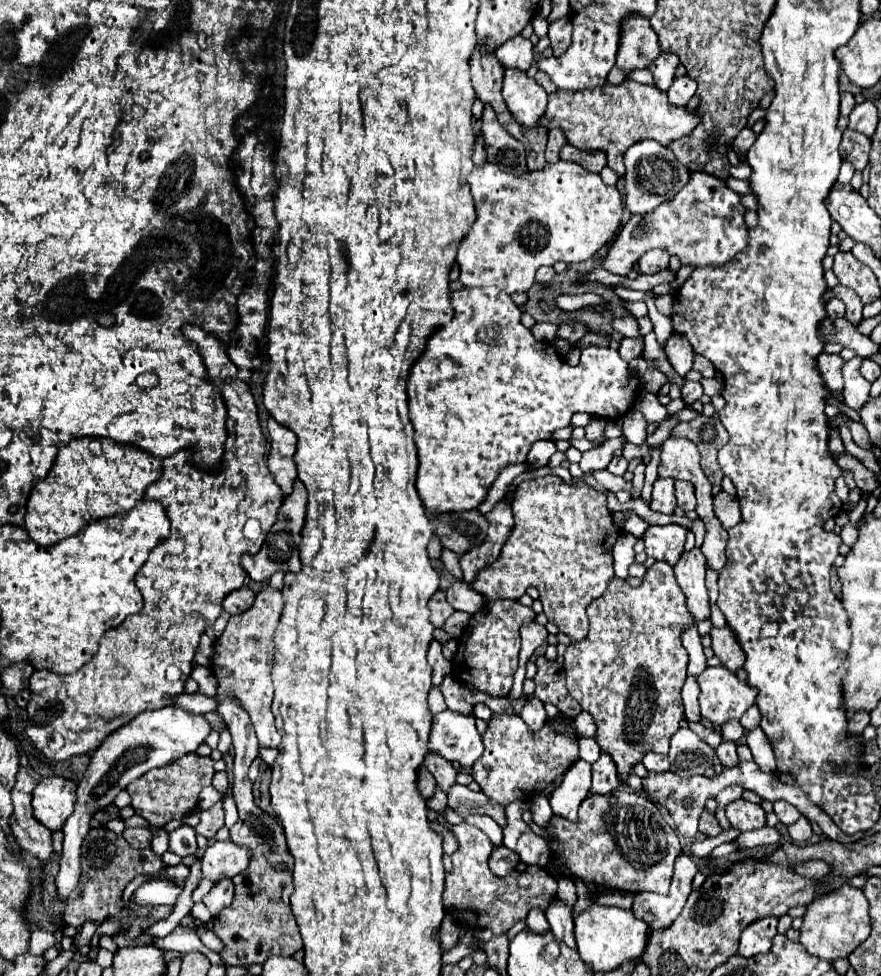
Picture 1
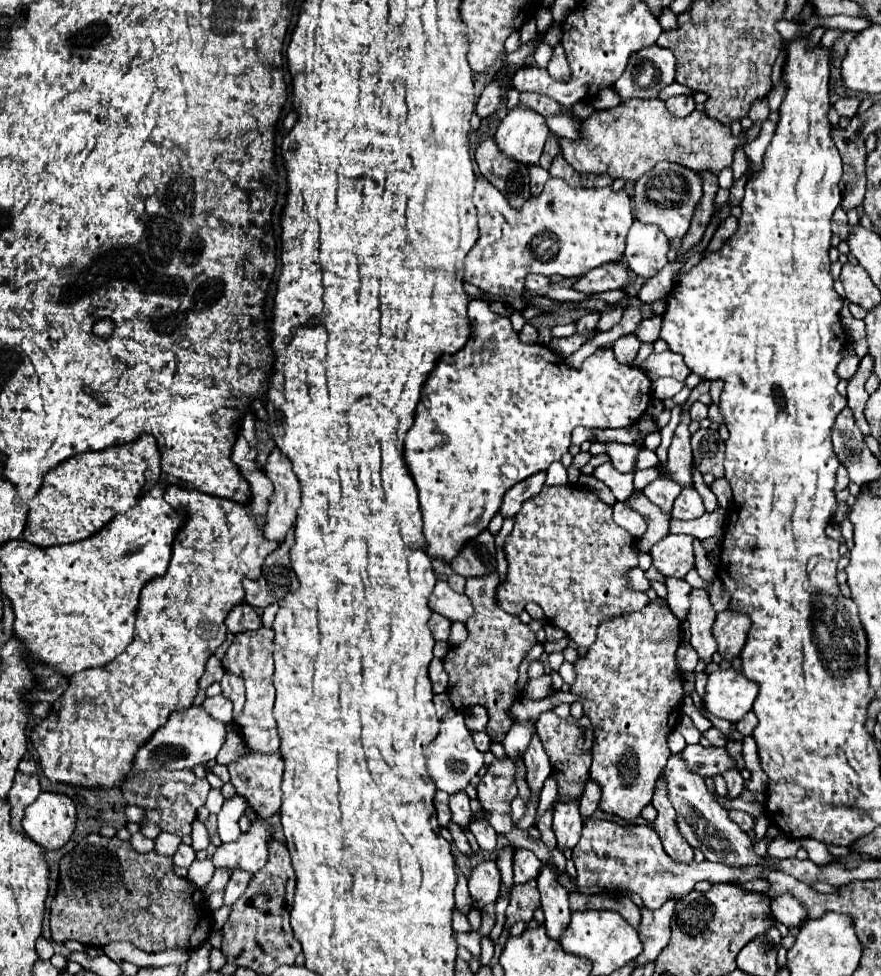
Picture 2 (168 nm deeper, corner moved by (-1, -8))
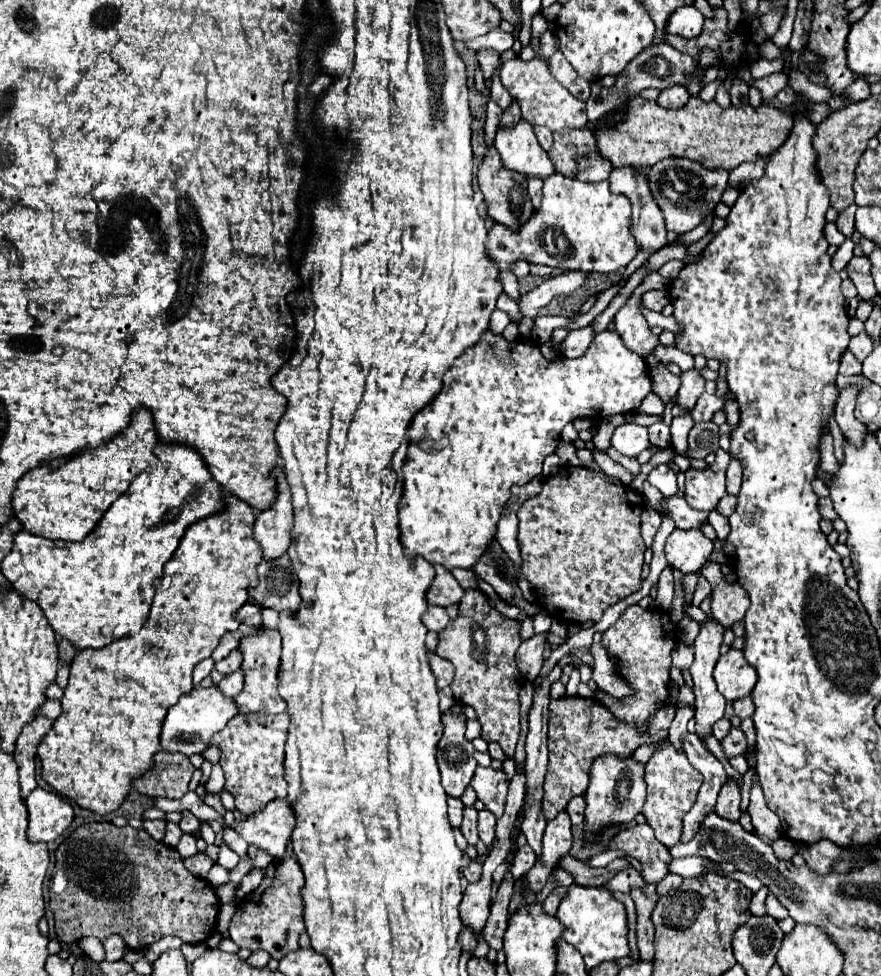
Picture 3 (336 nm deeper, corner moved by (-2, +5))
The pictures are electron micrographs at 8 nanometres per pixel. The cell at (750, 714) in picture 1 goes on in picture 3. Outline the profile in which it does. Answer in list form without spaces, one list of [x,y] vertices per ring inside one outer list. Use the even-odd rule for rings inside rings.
[[[746,696],[746,698],[736,700],[736,702],[734,702],[734,712],[736,712],[736,716],[738,716],[740,720],[750,718],[750,716],[754,714],[754,702],[752,702],[752,698]]]

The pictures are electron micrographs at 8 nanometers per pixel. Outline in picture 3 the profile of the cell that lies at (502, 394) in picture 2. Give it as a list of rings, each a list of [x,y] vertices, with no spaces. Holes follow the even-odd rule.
[[[486,330],[480,340],[468,348],[468,352],[464,352],[462,356],[458,356],[458,360],[454,360],[454,364],[446,370],[444,374],[444,384],[442,384],[442,390],[436,394],[436,398],[424,406],[412,420],[410,424],[410,446],[408,446],[408,456],[404,460],[404,466],[402,466],[402,472],[404,472],[404,496],[400,500],[400,540],[406,548],[406,552],[410,556],[422,556],[424,560],[428,560],[430,564],[442,564],[444,568],[470,568],[486,550],[488,542],[494,538],[496,534],[496,524],[500,520],[500,514],[502,514],[502,506],[504,502],[508,500],[510,496],[510,488],[514,484],[526,484],[530,478],[538,476],[542,472],[542,462],[548,454],[554,454],[558,444],[560,444],[560,434],[562,434],[562,428],[576,420],[576,418],[592,418],[592,420],[598,420],[598,418],[608,418],[608,416],[614,416],[614,414],[628,414],[632,410],[638,410],[640,402],[646,398],[646,394],[650,392],[650,374],[648,374],[648,366],[644,362],[642,356],[638,356],[636,352],[630,352],[620,336],[616,332],[610,332],[610,330],[604,330],[604,332],[598,332],[590,344],[590,348],[586,350],[586,354],[582,354],[580,358],[560,358],[560,356],[554,356],[552,360],[548,360],[542,352],[540,352],[540,346],[532,344],[532,342],[526,342],[526,340],[518,340],[518,342],[510,342],[506,340],[502,334],[494,334],[492,330]],[[430,438],[432,443],[435,443],[436,448],[424,448],[420,442]]]

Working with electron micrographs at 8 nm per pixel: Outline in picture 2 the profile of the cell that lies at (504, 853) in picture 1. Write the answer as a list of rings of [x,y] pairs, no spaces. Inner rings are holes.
[[[495,861],[479,863],[471,871],[467,883],[469,883],[469,893],[471,893],[471,899],[473,899],[473,905],[477,909],[483,909],[485,905],[495,903],[497,897],[499,897],[499,887],[501,887]]]

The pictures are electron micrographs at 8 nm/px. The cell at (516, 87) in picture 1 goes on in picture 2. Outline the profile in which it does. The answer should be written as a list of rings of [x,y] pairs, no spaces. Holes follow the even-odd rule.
[[[521,105],[507,113],[495,133],[499,151],[525,167],[539,165],[547,137],[549,129],[545,129],[545,117],[529,109],[521,109]]]

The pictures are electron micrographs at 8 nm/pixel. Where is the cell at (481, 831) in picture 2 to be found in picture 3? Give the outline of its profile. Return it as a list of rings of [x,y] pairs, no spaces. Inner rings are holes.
[[[486,808],[480,810],[478,812],[478,834],[486,846],[492,846],[494,842],[494,826],[496,826],[494,814],[490,814]]]

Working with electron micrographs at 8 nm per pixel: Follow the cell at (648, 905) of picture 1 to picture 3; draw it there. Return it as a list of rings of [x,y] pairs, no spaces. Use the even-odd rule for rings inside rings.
[[[662,744],[646,762],[646,784],[648,796],[642,814],[646,816],[656,838],[664,846],[676,846],[682,840],[682,816],[696,802],[696,794],[702,784],[702,774],[688,762],[684,752],[678,752],[672,744]]]

